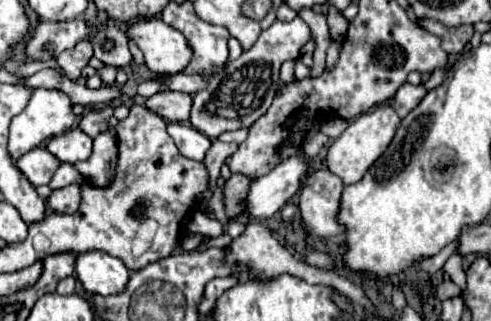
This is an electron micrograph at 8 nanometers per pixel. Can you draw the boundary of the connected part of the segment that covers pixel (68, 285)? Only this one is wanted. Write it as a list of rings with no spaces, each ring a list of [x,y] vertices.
[[[76,275],[64,277],[64,279],[58,283],[58,287],[56,287],[56,291],[58,291],[60,295],[70,295],[70,293],[74,293],[74,289],[76,289]]]

